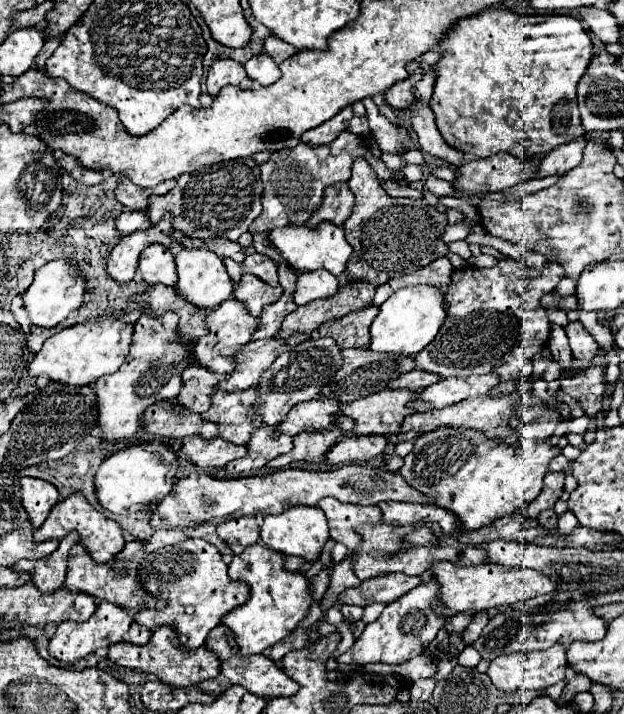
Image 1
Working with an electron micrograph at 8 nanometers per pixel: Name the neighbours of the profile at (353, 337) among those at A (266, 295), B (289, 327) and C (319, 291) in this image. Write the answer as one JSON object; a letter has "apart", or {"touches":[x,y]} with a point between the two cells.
{"A":"apart","B":{"touches":[345,315]},"C":"apart"}

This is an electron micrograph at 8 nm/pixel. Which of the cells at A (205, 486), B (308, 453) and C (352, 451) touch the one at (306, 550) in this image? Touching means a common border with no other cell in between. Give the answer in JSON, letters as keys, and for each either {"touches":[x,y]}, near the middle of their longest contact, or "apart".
{"A":{"touches":[288,508]},"B":"apart","C":"apart"}

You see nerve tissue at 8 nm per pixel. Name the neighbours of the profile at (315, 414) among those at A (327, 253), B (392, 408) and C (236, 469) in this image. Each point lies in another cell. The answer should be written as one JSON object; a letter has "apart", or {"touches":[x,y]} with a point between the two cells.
{"A":"apart","B":{"touches":[348,418]},"C":{"touches":[282,432]}}

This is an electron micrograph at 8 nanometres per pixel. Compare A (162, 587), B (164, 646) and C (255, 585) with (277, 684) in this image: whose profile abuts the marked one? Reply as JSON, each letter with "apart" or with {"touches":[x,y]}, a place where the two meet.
{"A":{"touches":[209,633]},"B":{"touches":[219,665]},"C":{"touches":[237,643]}}

